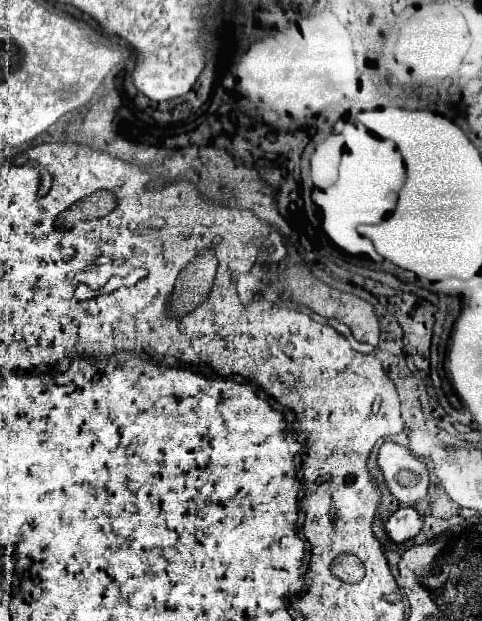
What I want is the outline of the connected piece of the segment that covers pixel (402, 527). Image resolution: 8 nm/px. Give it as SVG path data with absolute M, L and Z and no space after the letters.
M405 507L389 517L385 529L395 543L405 543L407 539L413 539L423 529L423 517L413 507Z

